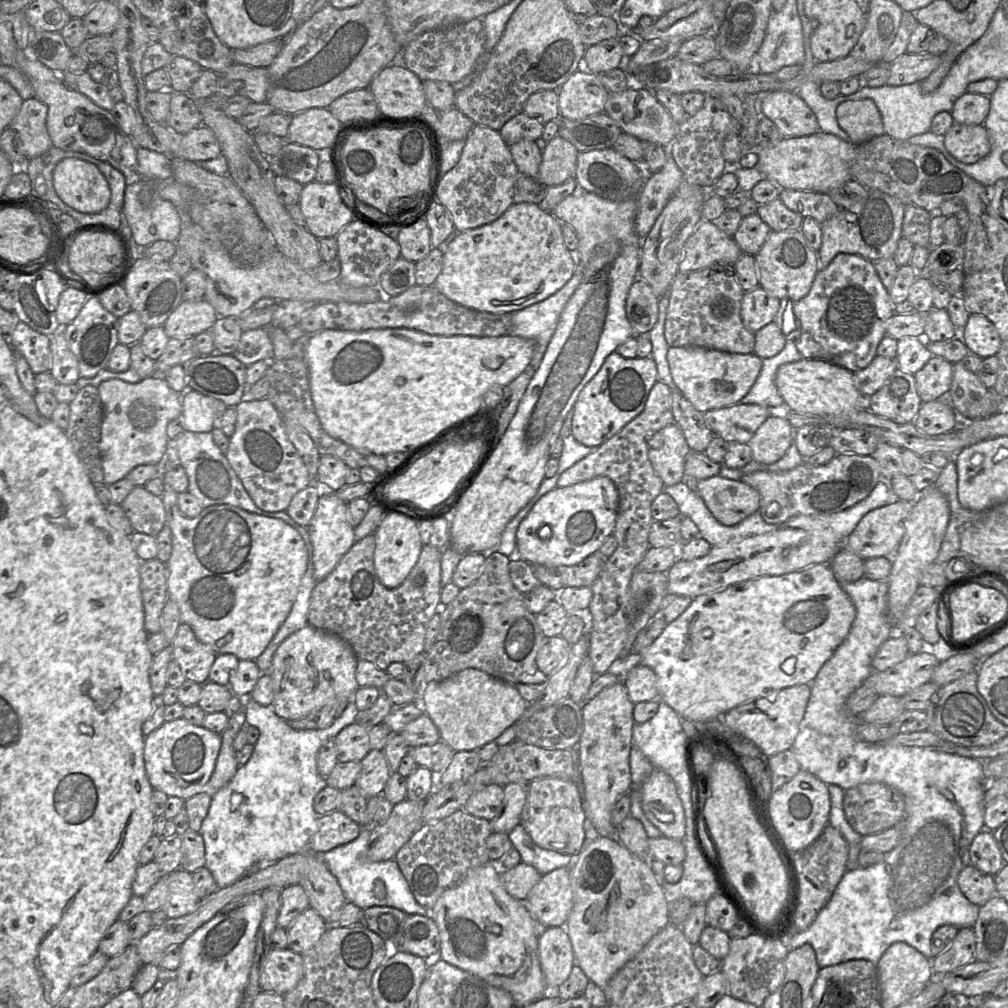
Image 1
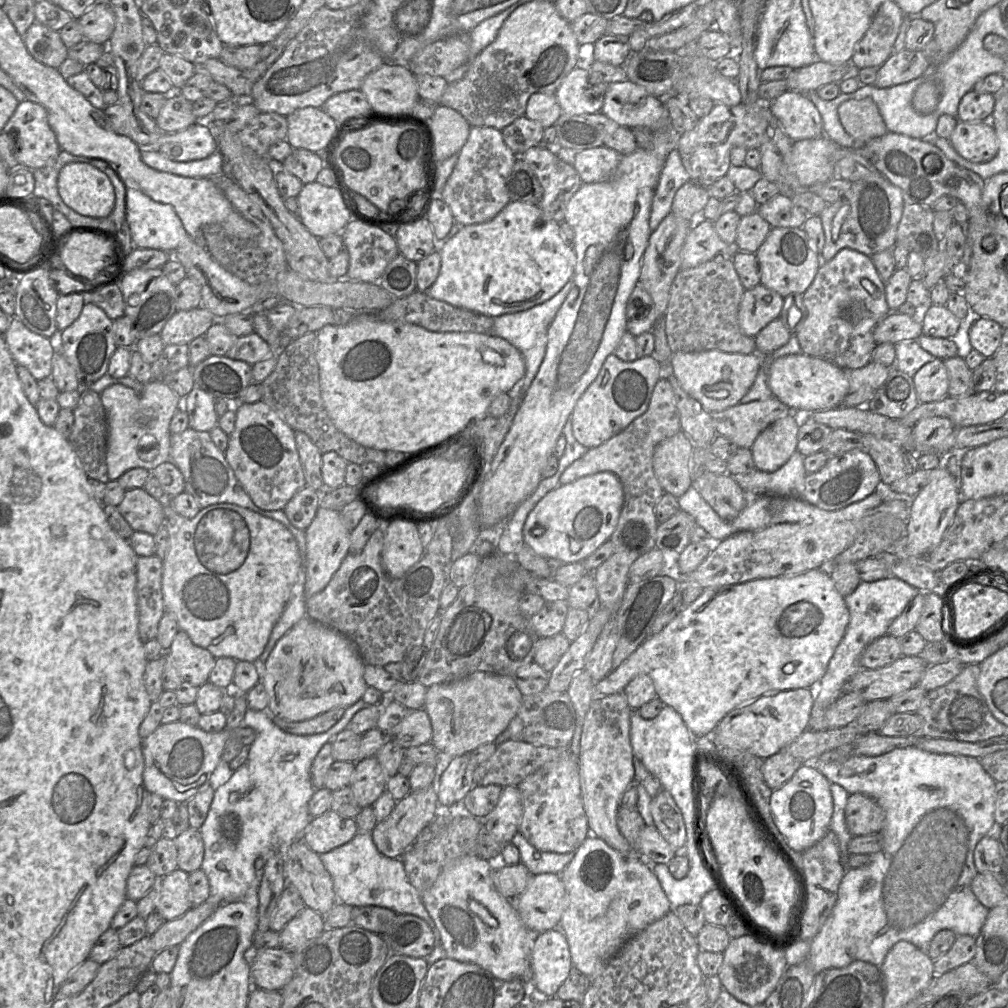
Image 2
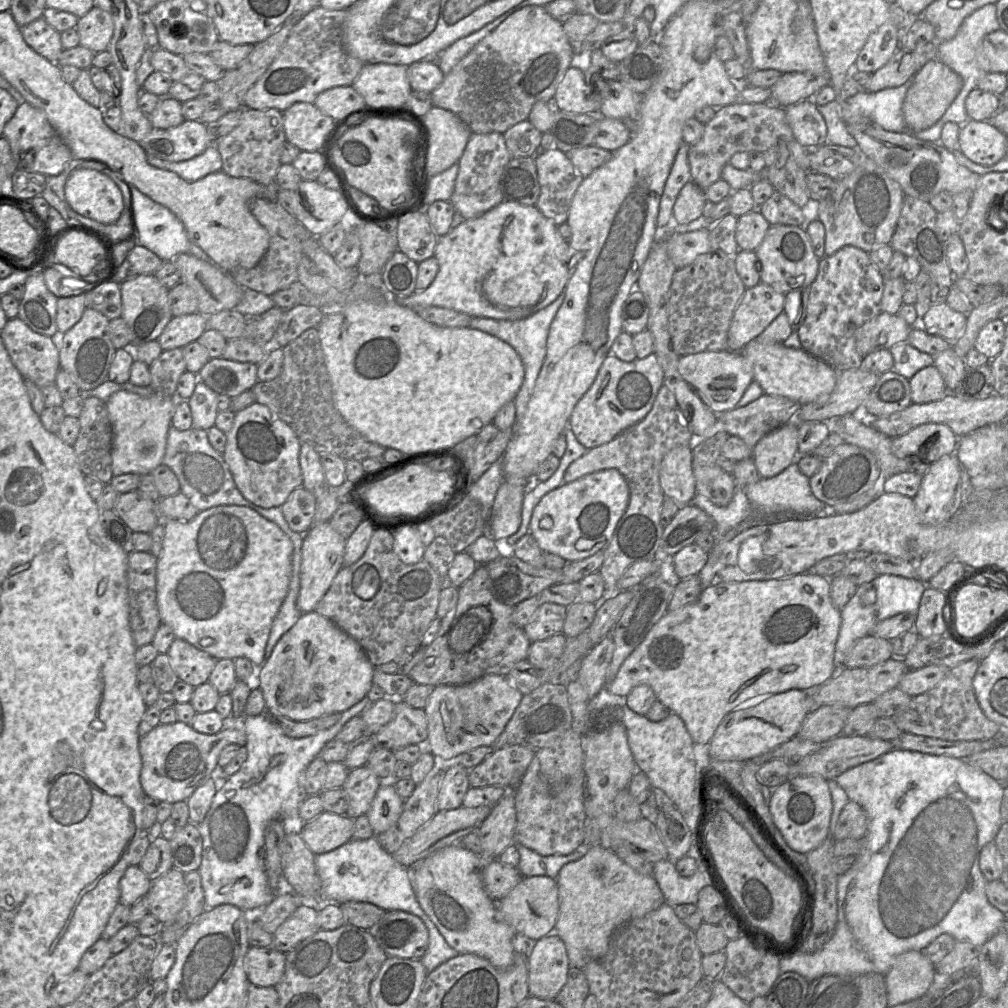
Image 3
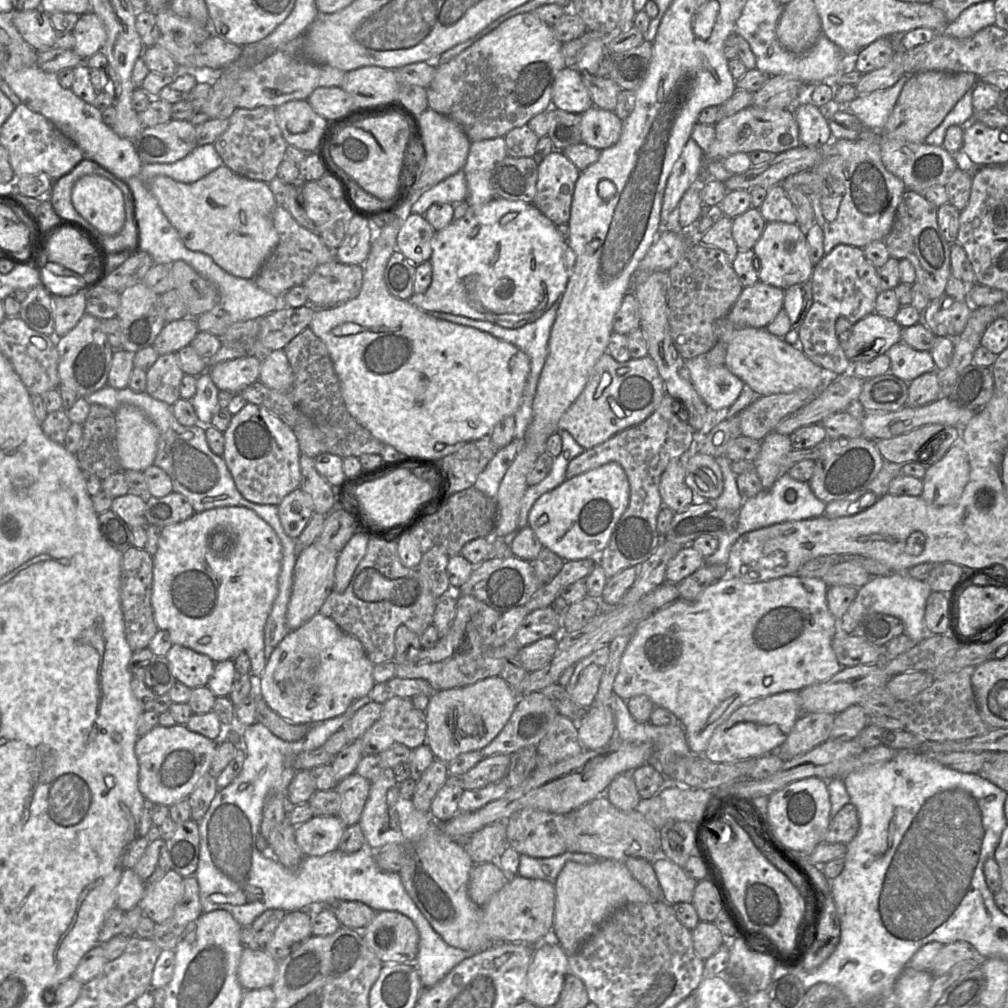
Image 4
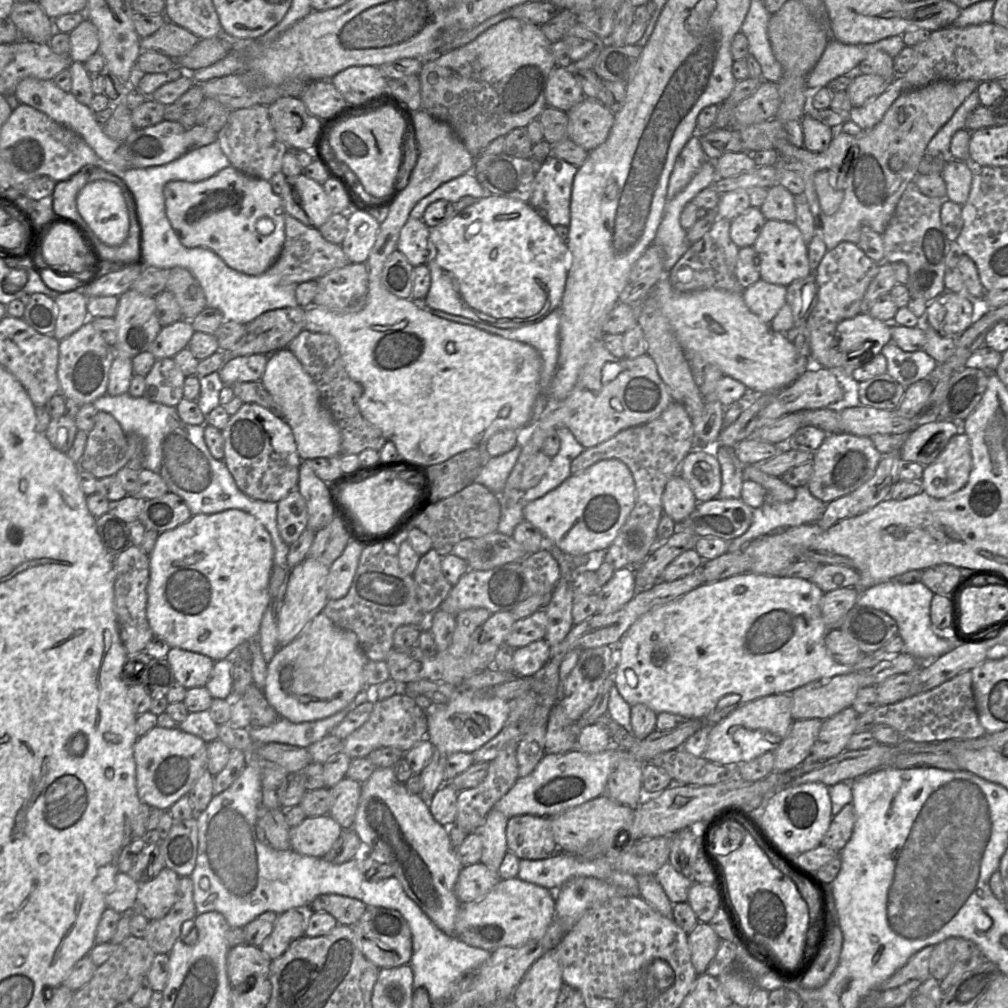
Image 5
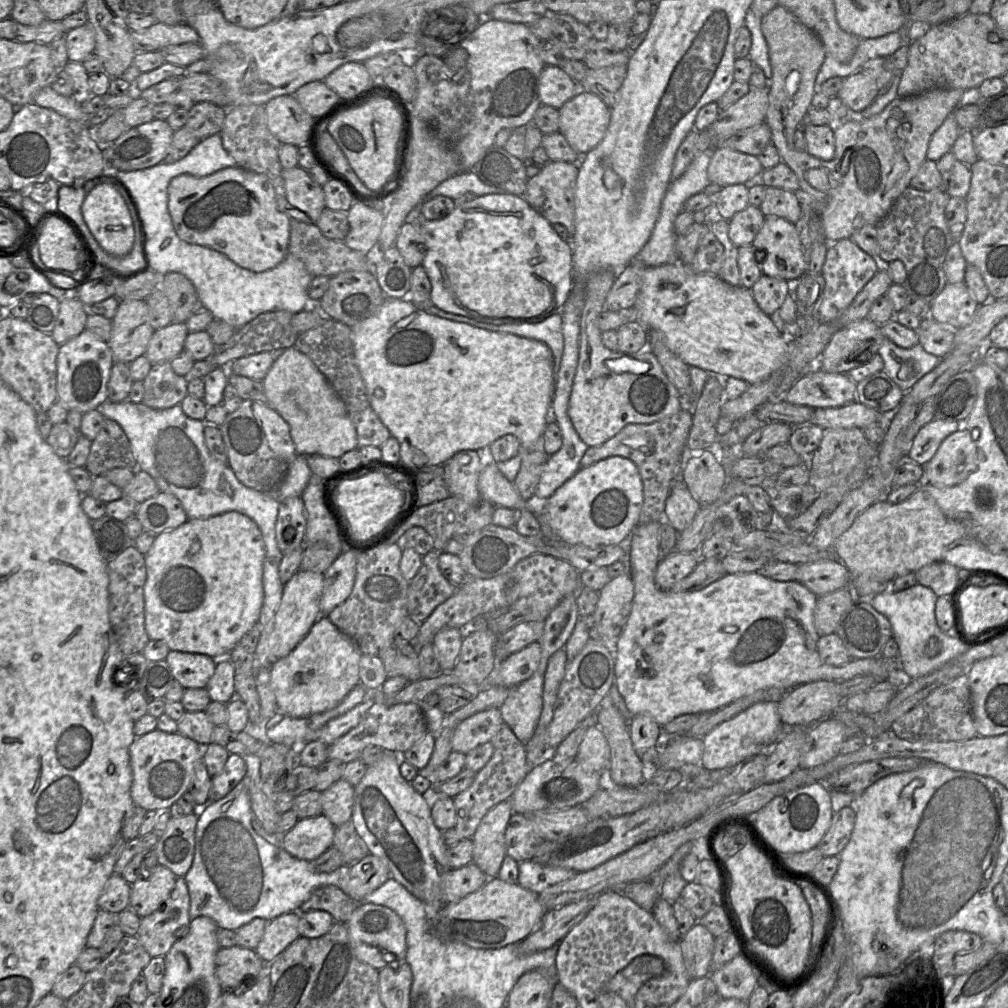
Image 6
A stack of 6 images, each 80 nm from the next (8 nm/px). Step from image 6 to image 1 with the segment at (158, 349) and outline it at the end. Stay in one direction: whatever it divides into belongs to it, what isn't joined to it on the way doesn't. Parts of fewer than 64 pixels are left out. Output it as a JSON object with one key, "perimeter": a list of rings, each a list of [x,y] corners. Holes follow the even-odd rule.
{"perimeter":[[[183,300],[170,314],[163,327],[169,338],[195,337],[211,330],[218,319],[213,306],[206,300]]]}

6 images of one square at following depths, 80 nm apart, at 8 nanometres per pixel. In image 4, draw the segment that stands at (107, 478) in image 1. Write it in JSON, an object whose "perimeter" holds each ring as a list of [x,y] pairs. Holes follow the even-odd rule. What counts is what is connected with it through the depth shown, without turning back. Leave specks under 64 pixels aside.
{"perimeter":[[[122,405],[115,411],[120,471],[143,472],[153,465],[159,431],[136,406]]]}

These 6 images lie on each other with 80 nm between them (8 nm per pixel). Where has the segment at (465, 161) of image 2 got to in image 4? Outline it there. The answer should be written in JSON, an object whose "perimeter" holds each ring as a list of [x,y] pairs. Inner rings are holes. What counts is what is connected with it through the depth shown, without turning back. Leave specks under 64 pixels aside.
{"perimeter":[[[504,137],[471,142],[463,167],[469,206],[485,204],[496,197],[491,177],[496,164],[507,156]]]}

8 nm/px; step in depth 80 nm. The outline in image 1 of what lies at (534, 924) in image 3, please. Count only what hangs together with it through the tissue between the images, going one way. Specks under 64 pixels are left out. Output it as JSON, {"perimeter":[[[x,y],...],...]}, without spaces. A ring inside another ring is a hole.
{"perimeter":[[[570,867],[542,875],[523,902],[541,929],[564,927],[573,907]]]}

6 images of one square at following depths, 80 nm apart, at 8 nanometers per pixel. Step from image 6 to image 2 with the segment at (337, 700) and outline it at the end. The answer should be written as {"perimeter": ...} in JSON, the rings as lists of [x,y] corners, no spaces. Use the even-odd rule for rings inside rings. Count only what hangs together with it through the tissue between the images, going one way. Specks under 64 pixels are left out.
{"perimeter":[[[305,616],[283,635],[266,662],[253,662],[259,668],[259,681],[268,694],[267,711],[293,722],[312,719],[334,708],[348,708],[362,699],[368,685],[364,679],[366,663],[357,645],[347,636]]]}

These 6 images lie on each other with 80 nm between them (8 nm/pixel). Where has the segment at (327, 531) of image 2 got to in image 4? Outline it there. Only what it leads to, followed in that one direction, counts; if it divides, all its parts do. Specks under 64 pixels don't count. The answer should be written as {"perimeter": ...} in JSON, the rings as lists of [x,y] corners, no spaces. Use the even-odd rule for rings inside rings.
{"perimeter":[[[318,539],[298,553],[293,573],[293,584],[287,608],[289,630],[296,630],[320,611],[321,606],[333,591],[338,554],[323,546]]]}

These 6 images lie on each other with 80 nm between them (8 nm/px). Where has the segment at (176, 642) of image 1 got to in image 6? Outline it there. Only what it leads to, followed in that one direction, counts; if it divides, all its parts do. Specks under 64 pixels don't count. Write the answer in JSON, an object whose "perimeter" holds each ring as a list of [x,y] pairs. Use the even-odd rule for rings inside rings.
{"perimeter":[[[169,650],[165,660],[184,689],[205,688],[216,667],[210,656],[201,653]]]}

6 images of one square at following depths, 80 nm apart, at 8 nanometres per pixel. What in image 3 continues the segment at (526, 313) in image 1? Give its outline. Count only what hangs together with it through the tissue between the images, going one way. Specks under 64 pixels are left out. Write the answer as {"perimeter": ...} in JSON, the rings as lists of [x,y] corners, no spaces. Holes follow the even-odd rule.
{"perimeter":[[[565,290],[548,306],[519,320],[493,319],[486,317],[472,317],[471,319],[469,327],[479,329],[505,341],[516,350],[523,361],[525,367],[524,380],[513,400],[515,402],[516,422],[523,417],[528,402],[533,394],[538,374],[546,356],[550,324],[563,303],[564,298]]]}

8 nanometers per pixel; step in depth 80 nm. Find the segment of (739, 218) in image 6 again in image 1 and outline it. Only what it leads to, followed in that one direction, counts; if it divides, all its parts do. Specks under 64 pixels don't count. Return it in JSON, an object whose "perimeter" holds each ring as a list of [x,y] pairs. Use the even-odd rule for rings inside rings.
{"perimeter":[[[756,214],[743,217],[733,239],[743,254],[755,256],[771,232],[770,227]]]}

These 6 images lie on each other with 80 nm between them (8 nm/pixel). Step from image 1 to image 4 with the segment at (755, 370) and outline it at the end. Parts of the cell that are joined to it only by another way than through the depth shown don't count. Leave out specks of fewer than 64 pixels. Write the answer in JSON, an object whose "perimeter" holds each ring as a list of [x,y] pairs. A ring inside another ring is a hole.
{"perimeter":[[[705,355],[685,360],[685,367],[696,392],[713,411],[727,410],[745,386],[725,365],[709,364]]]}

